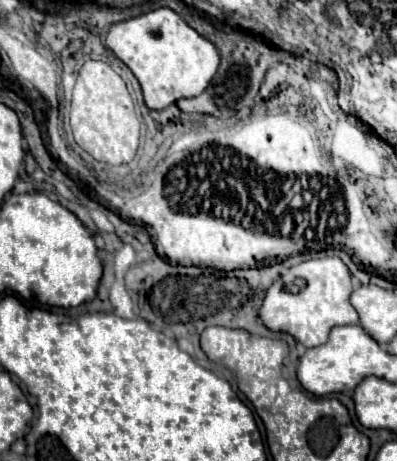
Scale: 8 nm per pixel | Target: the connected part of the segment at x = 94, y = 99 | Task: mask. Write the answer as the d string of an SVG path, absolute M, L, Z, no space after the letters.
M88 60L82 64L70 104L70 126L76 144L100 162L126 164L136 154L140 124L134 104L124 80L106 62Z

